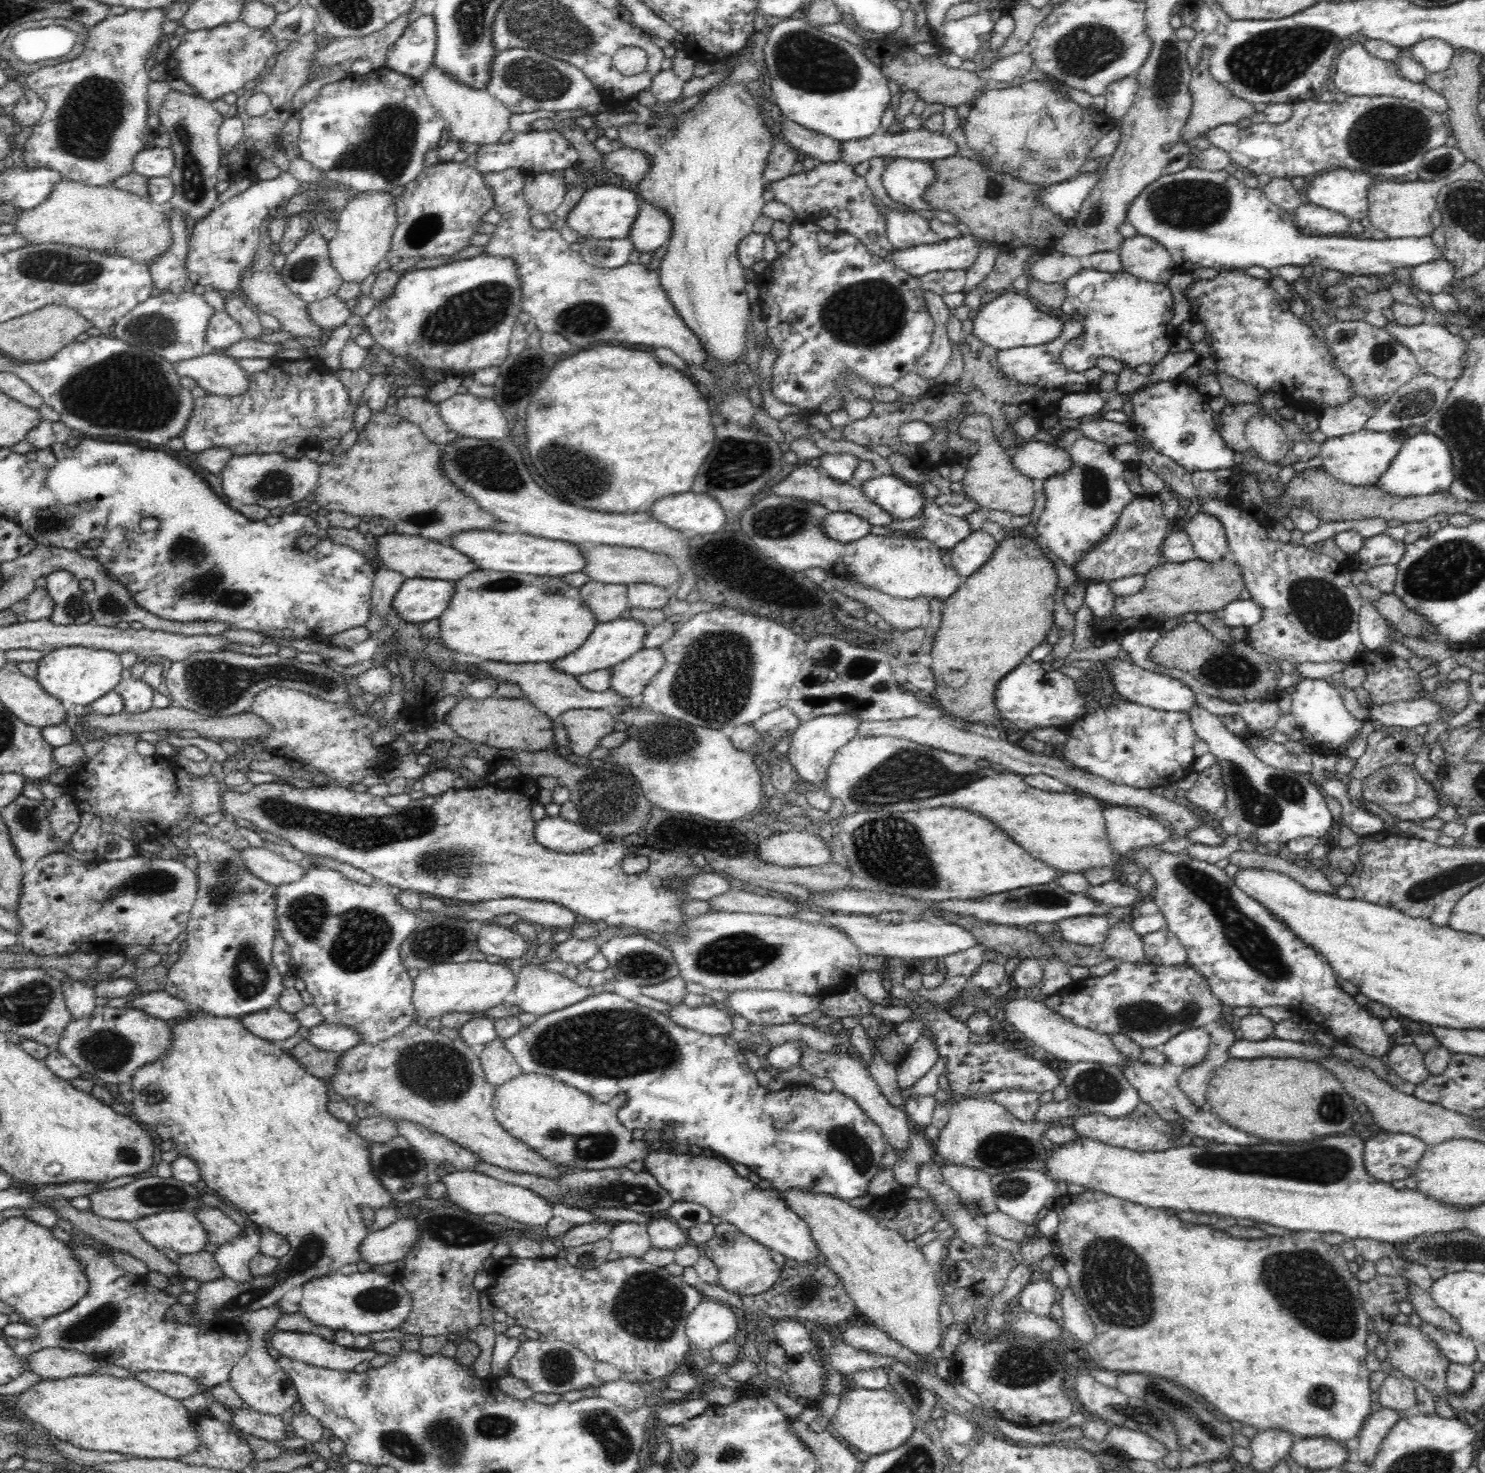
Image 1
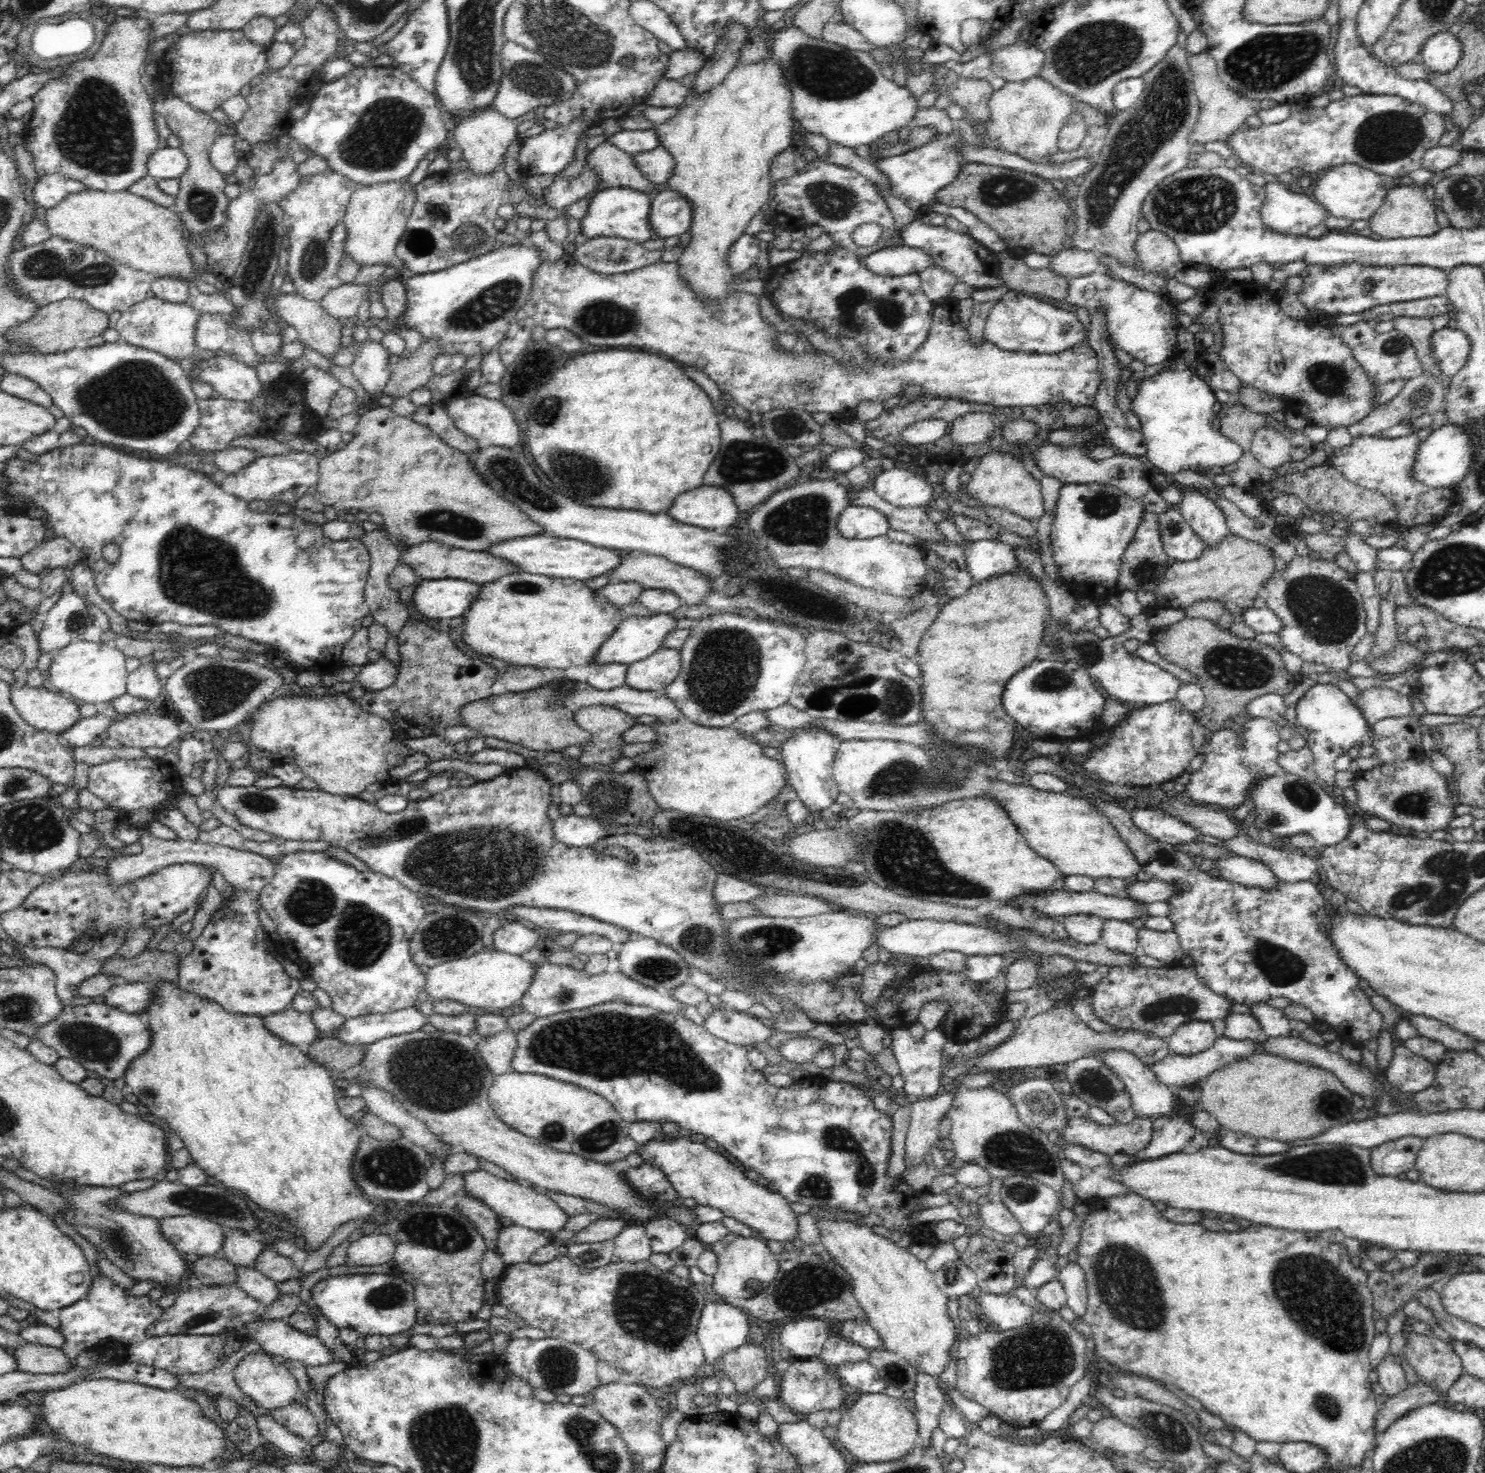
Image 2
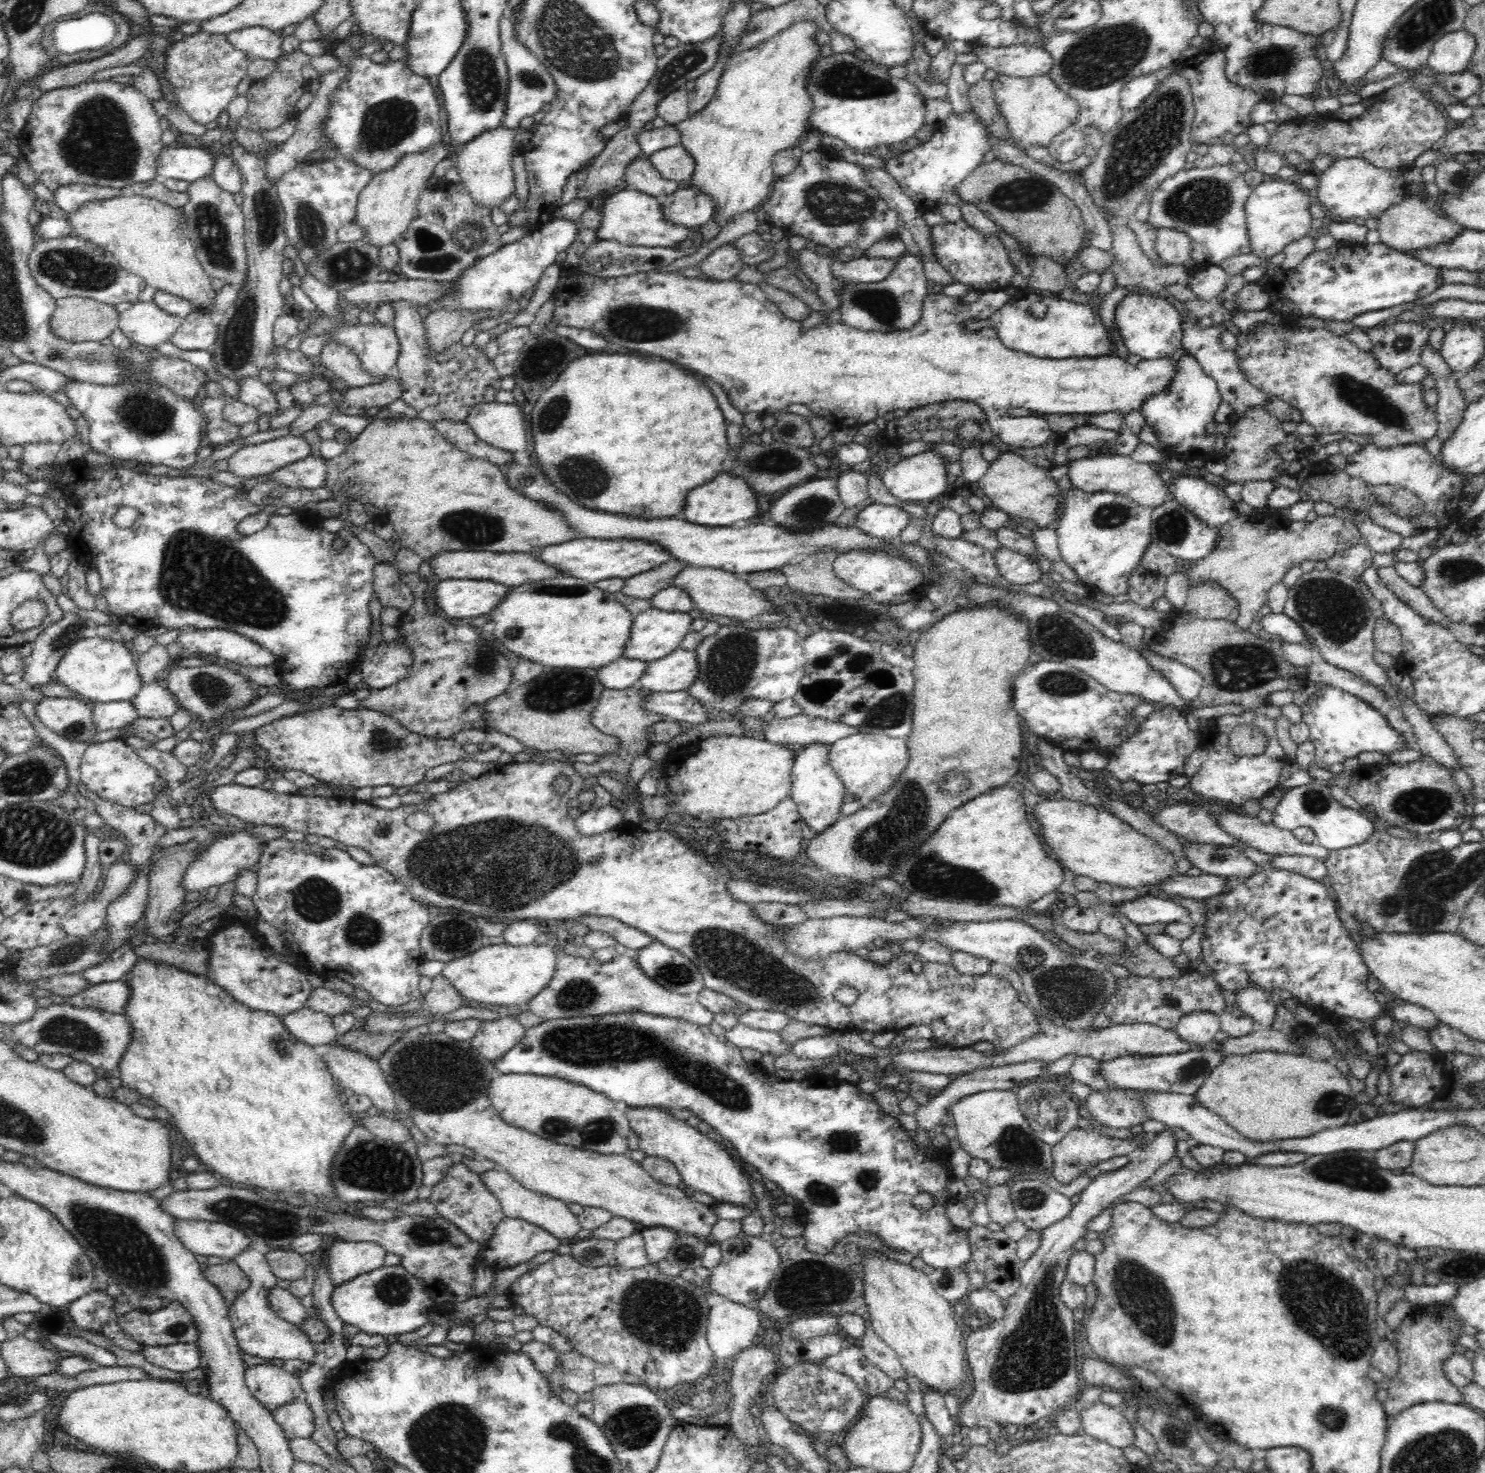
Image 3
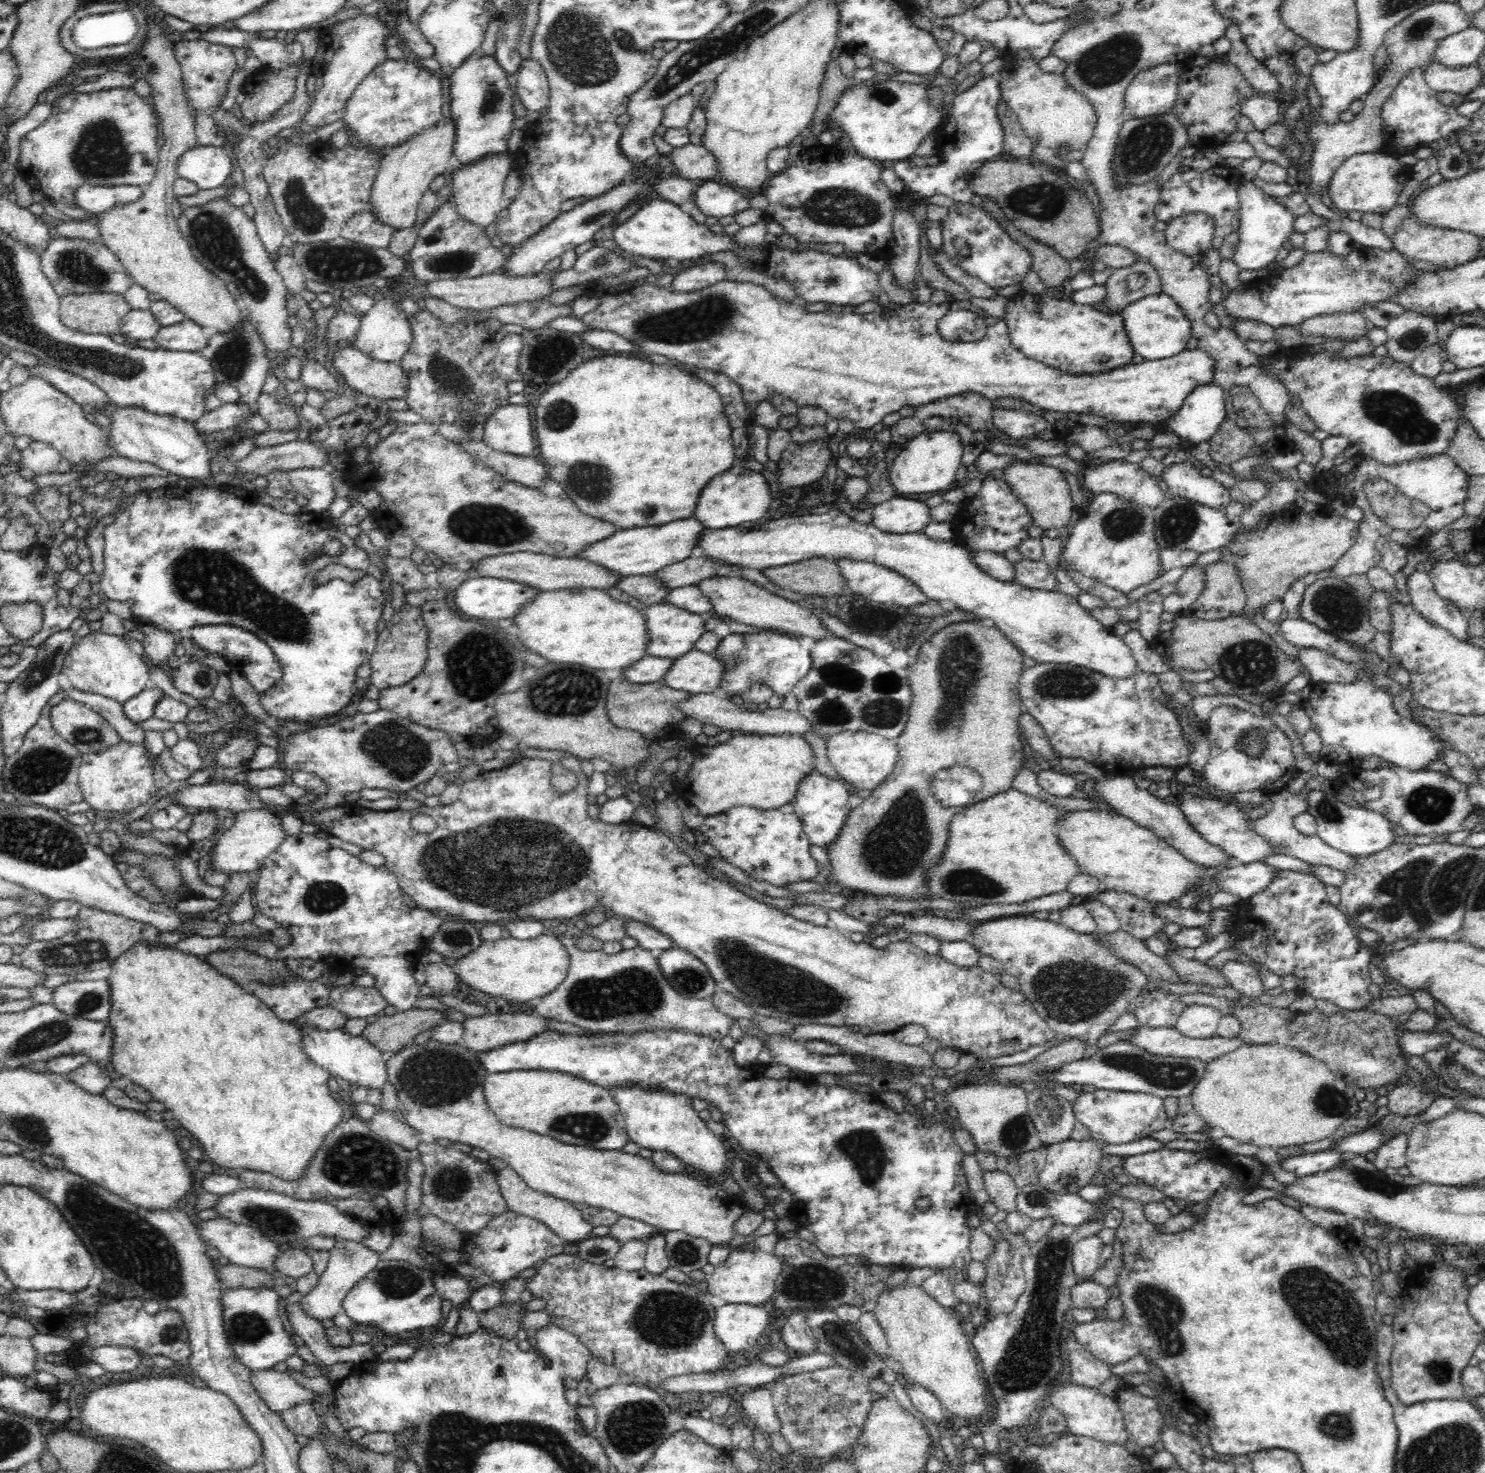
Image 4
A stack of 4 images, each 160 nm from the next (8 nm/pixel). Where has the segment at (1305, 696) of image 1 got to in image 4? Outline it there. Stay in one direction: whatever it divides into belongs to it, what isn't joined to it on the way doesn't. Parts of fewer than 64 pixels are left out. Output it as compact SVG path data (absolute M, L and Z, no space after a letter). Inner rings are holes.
M1359 671L1359 680L1340 684L1316 683L1302 703L1311 719L1311 729L1321 738L1320 759L1332 763L1351 763L1356 758L1375 754L1382 761L1418 772L1438 760L1444 745L1435 732L1424 724L1416 724L1394 711L1393 697L1388 691L1376 689L1368 671Z

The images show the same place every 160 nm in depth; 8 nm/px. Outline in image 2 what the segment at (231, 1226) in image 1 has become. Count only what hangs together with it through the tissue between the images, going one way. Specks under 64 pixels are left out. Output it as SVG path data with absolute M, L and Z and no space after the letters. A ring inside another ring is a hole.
M233 1228L224 1234L223 1245L221 1249L226 1253L226 1259L238 1268L255 1269L254 1262L265 1249L254 1236Z

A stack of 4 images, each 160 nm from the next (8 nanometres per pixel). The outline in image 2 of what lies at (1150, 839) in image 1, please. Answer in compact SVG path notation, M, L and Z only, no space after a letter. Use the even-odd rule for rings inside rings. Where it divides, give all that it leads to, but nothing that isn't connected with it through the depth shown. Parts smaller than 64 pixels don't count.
M1153 807L1133 808L1131 819L1134 826L1144 834L1166 844L1192 843L1201 834L1187 822L1182 822L1167 812Z

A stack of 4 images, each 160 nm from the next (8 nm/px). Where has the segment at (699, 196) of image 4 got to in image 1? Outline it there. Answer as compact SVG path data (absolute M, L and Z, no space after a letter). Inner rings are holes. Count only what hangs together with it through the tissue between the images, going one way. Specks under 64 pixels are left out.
M644 204L634 219L628 239L632 241L633 250L646 254L667 245L672 236L672 221L669 216L654 207Z

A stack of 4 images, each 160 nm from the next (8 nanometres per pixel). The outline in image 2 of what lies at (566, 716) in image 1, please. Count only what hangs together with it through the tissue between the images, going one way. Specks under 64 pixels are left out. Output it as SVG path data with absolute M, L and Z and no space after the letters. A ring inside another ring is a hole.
M589 705L574 711L576 725L591 736L589 743L581 746L578 763L582 767L609 765L615 758L622 757L619 750L627 744L622 740L622 735L635 726L636 719L620 709L606 705Z

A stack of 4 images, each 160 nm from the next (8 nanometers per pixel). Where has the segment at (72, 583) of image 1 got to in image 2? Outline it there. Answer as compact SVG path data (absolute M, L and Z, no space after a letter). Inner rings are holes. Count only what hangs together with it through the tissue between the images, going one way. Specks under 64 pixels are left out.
M72 580L66 581L62 586L59 600L50 608L43 622L43 628L39 633L40 654L49 653L54 655L66 648L70 642L80 640L87 626L92 624L92 618L88 613L86 601L72 587Z

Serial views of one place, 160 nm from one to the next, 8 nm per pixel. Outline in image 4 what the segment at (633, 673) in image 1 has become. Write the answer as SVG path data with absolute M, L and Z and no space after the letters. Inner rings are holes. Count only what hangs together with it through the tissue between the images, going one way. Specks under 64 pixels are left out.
M693 649L682 658L674 659L662 683L690 694L719 694L724 672L724 663L714 654Z

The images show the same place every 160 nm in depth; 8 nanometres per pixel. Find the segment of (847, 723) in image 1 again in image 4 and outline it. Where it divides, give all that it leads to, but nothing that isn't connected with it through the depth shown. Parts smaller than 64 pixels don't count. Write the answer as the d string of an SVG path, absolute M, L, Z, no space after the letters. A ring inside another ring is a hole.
M813 770L809 777L798 784L795 800L792 802L796 816L800 817L804 832L812 844L826 848L837 837L838 831L845 823L852 810L848 802L851 794L842 781L827 778L818 770Z

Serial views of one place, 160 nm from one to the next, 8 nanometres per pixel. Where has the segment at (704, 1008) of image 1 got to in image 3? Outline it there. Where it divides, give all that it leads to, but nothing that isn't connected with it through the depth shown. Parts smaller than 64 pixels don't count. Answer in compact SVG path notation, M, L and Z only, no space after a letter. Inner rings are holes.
M738 1021L735 1027L725 1030L725 1037L739 1049L752 1048L763 1055L776 1055L776 1058L791 1051L793 1045L784 1042L779 1032L750 1028L742 1024L742 1021Z

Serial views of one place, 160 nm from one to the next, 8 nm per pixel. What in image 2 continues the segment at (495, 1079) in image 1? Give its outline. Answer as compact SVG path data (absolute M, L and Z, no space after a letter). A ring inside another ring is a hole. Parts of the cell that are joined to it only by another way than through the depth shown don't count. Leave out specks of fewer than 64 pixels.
M509 1027L498 1034L481 1036L477 1040L477 1047L488 1070L495 1075L504 1074L511 1070L512 1058L517 1047L516 1032Z

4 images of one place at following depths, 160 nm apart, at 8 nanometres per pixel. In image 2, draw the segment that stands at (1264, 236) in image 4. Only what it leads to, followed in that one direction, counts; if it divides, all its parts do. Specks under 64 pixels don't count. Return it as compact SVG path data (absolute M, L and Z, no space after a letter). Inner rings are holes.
M1268 179L1265 190L1261 219L1272 232L1307 236L1311 229L1320 226L1328 217L1325 209L1310 196L1291 192L1275 179Z

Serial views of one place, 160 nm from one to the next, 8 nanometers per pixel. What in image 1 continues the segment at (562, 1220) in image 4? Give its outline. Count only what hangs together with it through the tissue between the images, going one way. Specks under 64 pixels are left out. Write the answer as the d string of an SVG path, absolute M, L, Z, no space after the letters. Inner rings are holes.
M455 1171L442 1176L441 1181L446 1185L446 1199L452 1205L477 1216L500 1214L500 1216L506 1216L513 1221L517 1220L532 1227L544 1225L553 1217L552 1209L554 1207L537 1193L514 1184L502 1183L501 1180L496 1180L488 1175Z

